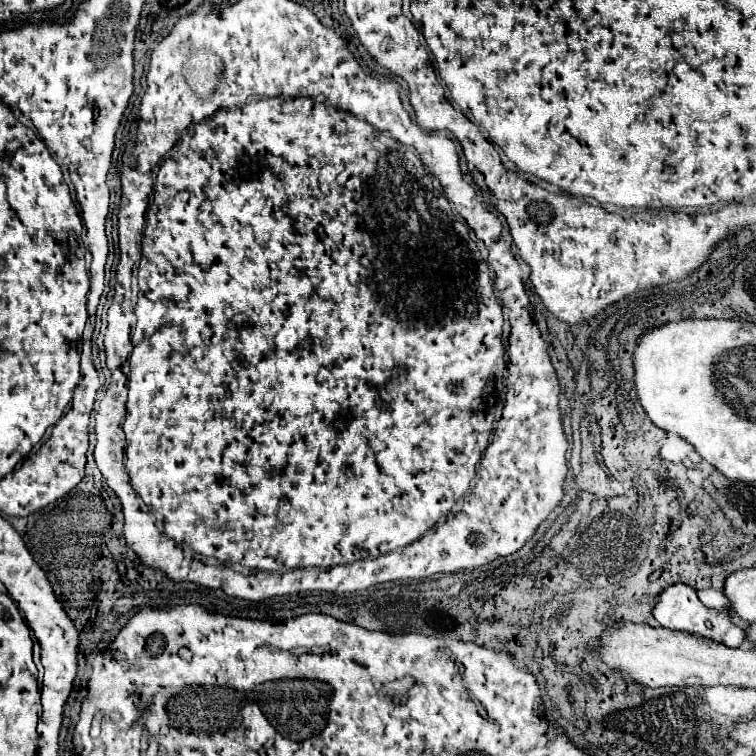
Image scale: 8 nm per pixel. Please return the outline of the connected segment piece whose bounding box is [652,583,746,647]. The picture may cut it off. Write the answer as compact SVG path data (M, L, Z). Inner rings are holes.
M684 583L670 585L662 593L658 593L658 597L654 601L654 607L652 607L652 615L654 615L654 619L660 625L664 625L668 629L686 631L686 633L692 633L692 635L700 635L700 637L706 637L706 639L724 643L724 645L740 647L746 641L744 639L744 629L736 627L730 621L730 613L726 609L724 611L716 611L716 609L704 607L700 603L700 599L696 597L696 591L692 587L688 587L688 585L684 585Z

